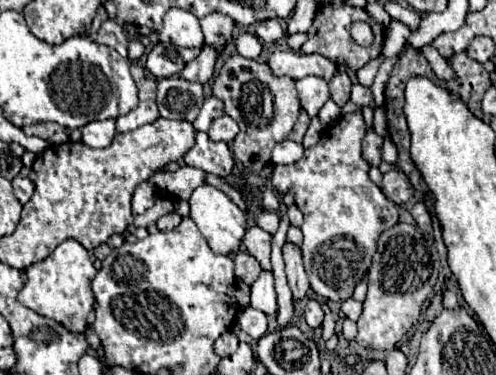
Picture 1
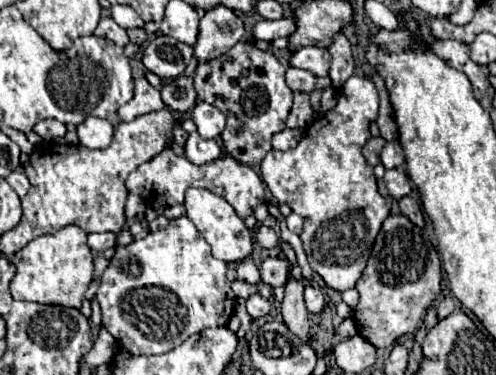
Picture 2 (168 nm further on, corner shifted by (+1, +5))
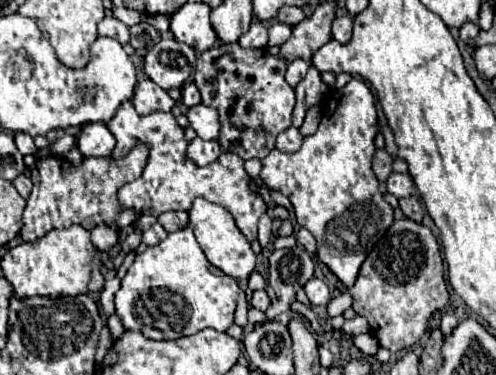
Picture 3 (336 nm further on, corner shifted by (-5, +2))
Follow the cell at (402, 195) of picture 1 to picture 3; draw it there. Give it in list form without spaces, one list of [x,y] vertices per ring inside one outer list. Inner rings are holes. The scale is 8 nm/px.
[[[392,173],[386,183],[388,183],[388,193],[392,193],[396,199],[410,197],[416,193],[416,185],[414,185],[412,177],[404,175],[404,173]]]

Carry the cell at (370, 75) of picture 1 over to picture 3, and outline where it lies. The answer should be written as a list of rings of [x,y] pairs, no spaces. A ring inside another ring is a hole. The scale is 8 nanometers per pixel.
[[[466,23],[466,25],[460,29],[460,39],[462,39],[466,45],[472,47],[478,33],[480,33],[480,27],[478,27],[476,23]]]

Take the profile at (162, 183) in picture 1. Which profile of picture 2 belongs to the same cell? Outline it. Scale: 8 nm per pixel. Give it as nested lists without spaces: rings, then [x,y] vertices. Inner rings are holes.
[[[166,148],[162,154],[154,156],[150,162],[138,166],[126,180],[126,188],[130,192],[138,192],[144,202],[152,204],[152,202],[160,202],[160,204],[182,204],[184,202],[184,192],[190,186],[198,186],[198,188],[208,188],[214,194],[226,198],[234,210],[238,212],[240,218],[246,218],[248,214],[254,212],[254,208],[258,204],[264,202],[264,182],[260,180],[260,176],[246,164],[236,162],[234,158],[226,156],[226,158],[218,158],[212,160],[208,164],[196,166],[192,162],[188,162],[186,158],[178,158],[172,148]]]

